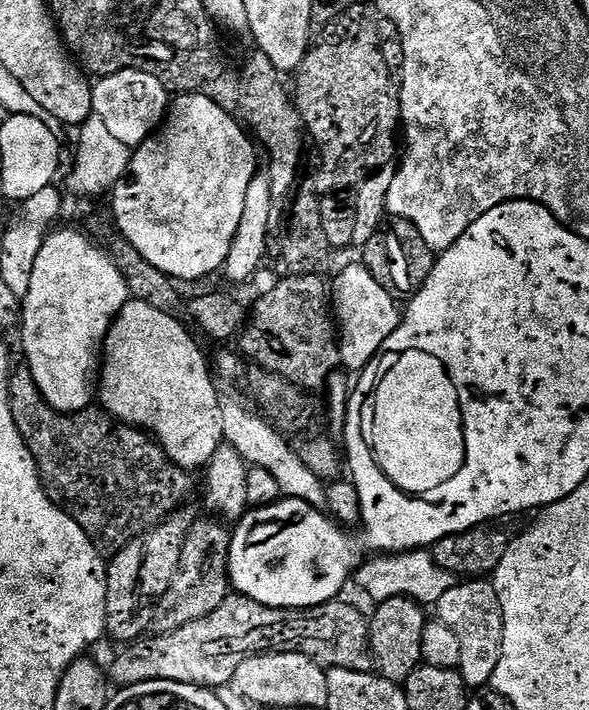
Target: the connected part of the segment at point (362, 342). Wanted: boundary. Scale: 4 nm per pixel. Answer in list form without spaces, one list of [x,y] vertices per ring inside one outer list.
[[[352,264],[337,278],[336,288],[334,284],[334,316],[342,333],[341,359],[347,369],[364,368],[372,359],[373,363],[381,355],[382,349],[389,343],[387,340],[395,334],[396,327],[400,324],[400,308],[395,299],[397,297],[384,288],[371,267],[363,268],[360,264]]]

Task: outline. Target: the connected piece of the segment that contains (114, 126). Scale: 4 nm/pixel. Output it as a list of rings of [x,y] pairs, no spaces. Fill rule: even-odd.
[[[128,69],[95,81],[92,109],[109,127],[110,134],[129,148],[144,144],[164,123],[172,96],[165,81],[149,72]]]

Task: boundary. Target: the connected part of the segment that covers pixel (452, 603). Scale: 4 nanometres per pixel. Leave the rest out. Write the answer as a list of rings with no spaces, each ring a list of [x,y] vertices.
[[[458,582],[434,605],[435,615],[450,626],[462,642],[459,673],[469,689],[480,690],[491,685],[494,670],[504,653],[504,615],[500,595],[488,582]]]

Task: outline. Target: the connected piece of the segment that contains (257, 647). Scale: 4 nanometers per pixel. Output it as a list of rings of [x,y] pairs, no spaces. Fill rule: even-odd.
[[[229,595],[227,602],[218,606],[214,614],[198,618],[198,622],[190,622],[181,628],[171,629],[167,633],[169,636],[156,636],[145,644],[136,642],[125,647],[128,649],[113,662],[112,672],[110,668],[111,683],[120,684],[121,689],[126,689],[142,682],[169,680],[219,690],[235,681],[236,671],[242,661],[251,656],[264,656],[267,652],[301,652],[317,660],[325,669],[345,668],[355,672],[372,672],[374,655],[369,617],[364,617],[352,604],[340,603],[323,604],[317,608],[271,608],[254,602],[248,596]]]

